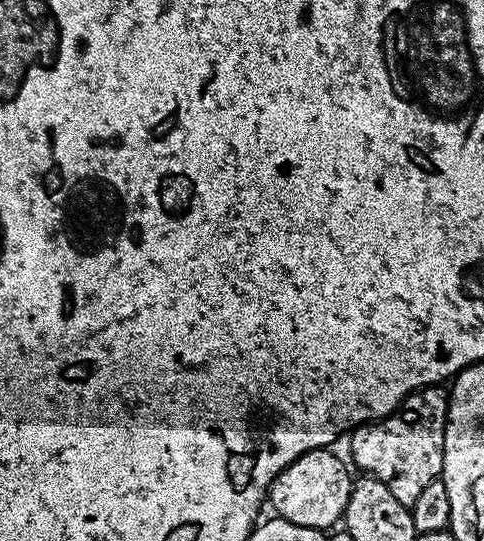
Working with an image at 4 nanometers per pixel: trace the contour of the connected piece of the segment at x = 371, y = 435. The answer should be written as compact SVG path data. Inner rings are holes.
M442 386L425 387L422 391L415 391L408 395L393 415L354 428L349 435L349 440L351 439L350 462L352 464L355 462L363 475L372 475L374 479L385 484L389 493L393 493L393 497L397 497L397 501L408 505L414 503L415 498L420 495L421 489L425 489L425 485L429 485L429 481L442 476L448 402L448 392Z

